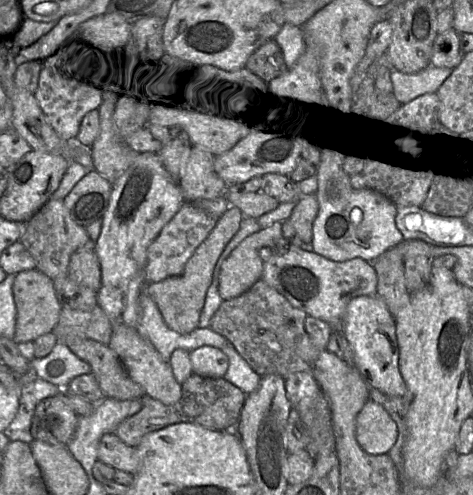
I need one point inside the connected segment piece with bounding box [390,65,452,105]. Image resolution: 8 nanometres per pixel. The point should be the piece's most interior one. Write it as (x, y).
(406, 87)

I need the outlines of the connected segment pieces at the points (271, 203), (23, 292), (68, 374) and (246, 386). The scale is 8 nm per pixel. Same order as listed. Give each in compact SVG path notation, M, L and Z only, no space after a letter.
M238 186L226 189L225 198L230 205L239 208L243 216L259 218L274 211L281 203L263 191L244 192Z
M36 268L25 270L15 274L12 290L16 304L15 342L34 342L38 337L53 332L62 309L53 280Z
M57 341L47 356L35 357L31 362L39 378L60 389L66 388L75 377L91 372L90 365L75 355L61 341Z
M230 342L222 351L228 357L228 369L224 378L246 395L254 392L259 387L261 376L248 365Z

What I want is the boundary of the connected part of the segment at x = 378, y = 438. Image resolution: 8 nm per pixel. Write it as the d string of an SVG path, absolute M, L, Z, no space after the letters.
M369 398L357 414L355 436L367 453L386 454L397 440L397 423L381 404Z

